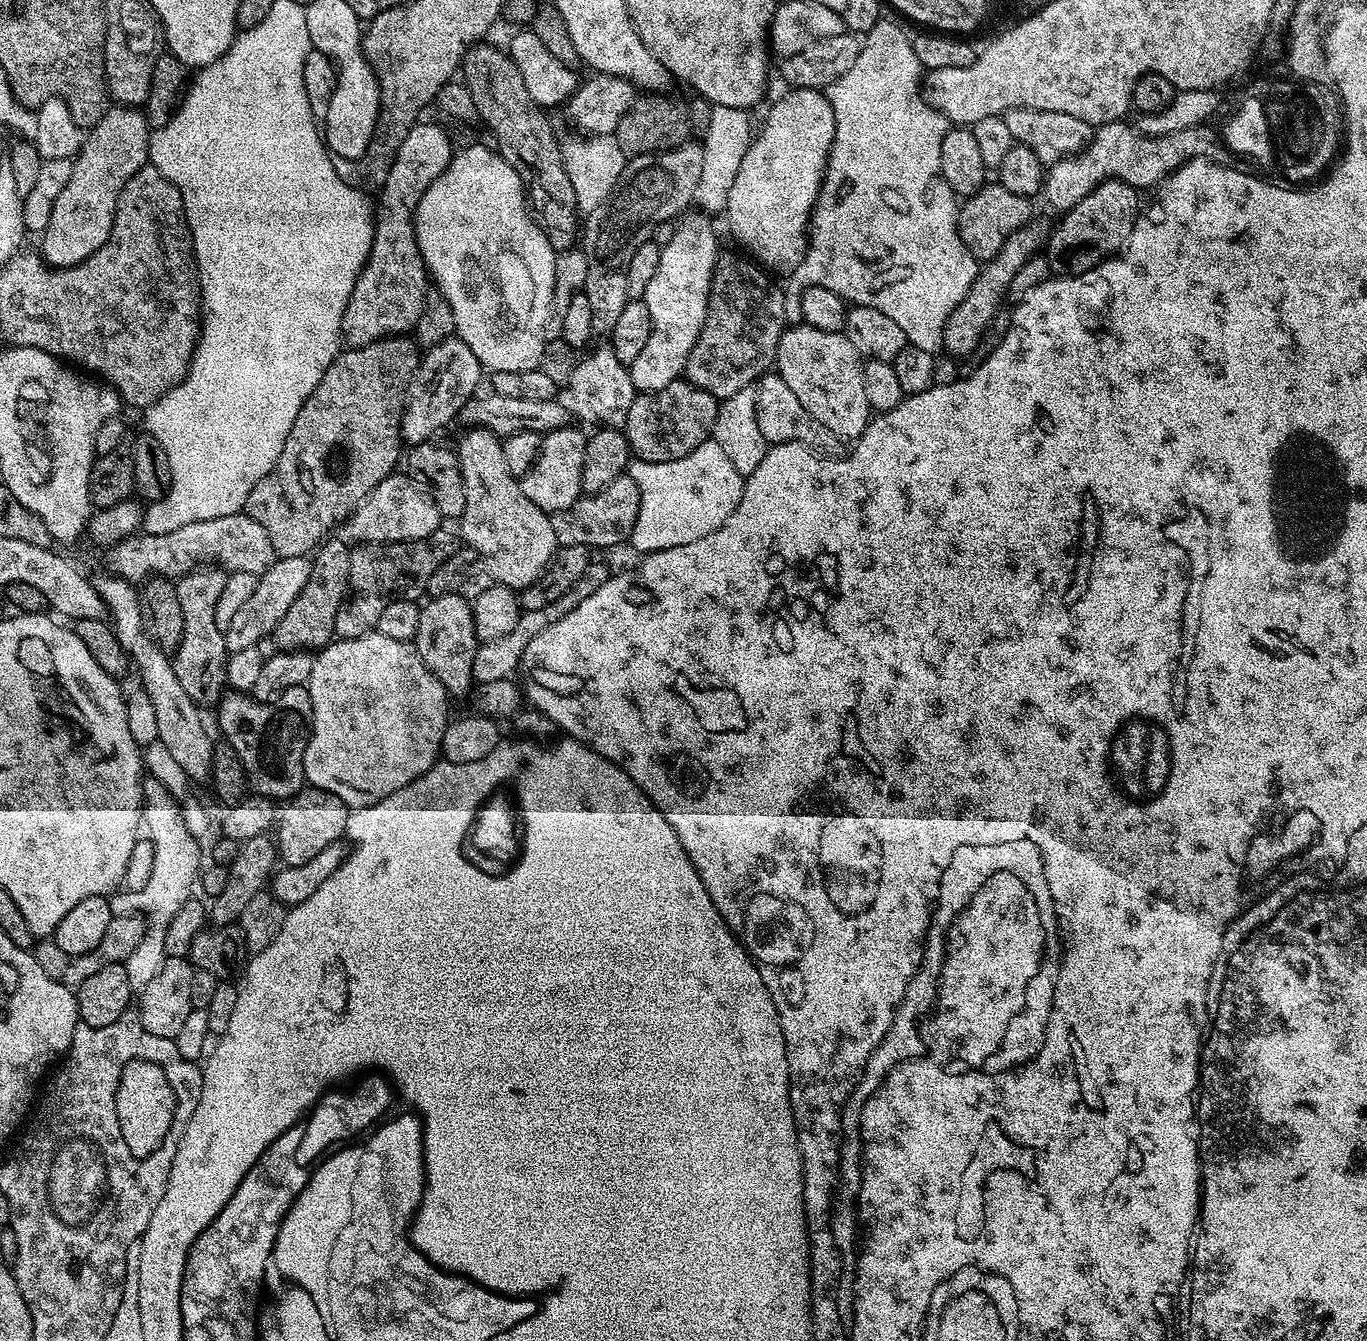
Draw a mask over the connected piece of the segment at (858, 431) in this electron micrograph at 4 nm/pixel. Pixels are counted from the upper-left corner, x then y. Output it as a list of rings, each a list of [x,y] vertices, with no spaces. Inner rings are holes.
[[[797,322],[793,328],[792,325],[785,327],[780,335],[774,361],[775,375],[780,376],[782,382],[786,382],[786,386],[790,386],[790,391],[798,398],[798,402],[802,402],[802,407],[806,409],[806,414],[810,414],[810,418],[822,422],[826,430],[830,430],[835,436],[848,442],[859,440],[862,433],[868,429],[870,409],[866,402],[866,389],[862,386],[863,369],[860,352],[854,350],[852,343],[844,337],[843,331],[830,333],[815,329],[814,326],[806,323]]]

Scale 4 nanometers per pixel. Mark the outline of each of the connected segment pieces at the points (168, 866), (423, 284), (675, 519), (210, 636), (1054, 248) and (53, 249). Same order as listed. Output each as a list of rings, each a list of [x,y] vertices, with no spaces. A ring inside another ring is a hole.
[[[158,742],[143,749],[142,759],[146,765],[148,777],[142,782],[144,811],[142,824],[148,839],[154,846],[153,873],[146,886],[140,891],[121,891],[110,898],[113,916],[142,915],[146,917],[146,927],[142,942],[134,946],[134,954],[123,963],[126,974],[130,974],[133,989],[139,990],[146,982],[154,979],[154,974],[162,970],[166,955],[163,938],[166,936],[167,924],[174,918],[180,906],[191,899],[191,890],[197,885],[202,870],[200,848],[193,836],[200,836],[208,828],[208,812],[200,804],[188,800],[184,804],[184,816],[165,786],[172,792],[180,792],[184,784],[189,783],[187,774],[178,766],[178,761],[170,755],[170,750]]]
[[[417,122],[415,126],[406,134],[406,138],[402,142],[402,146],[398,146],[398,158],[394,158],[394,166],[390,166],[390,178],[380,189],[377,203],[374,208],[374,227],[372,230],[372,249],[368,254],[368,260],[364,264],[364,269],[360,272],[360,277],[354,282],[354,290],[350,294],[350,302],[346,302],[346,310],[342,314],[342,330],[340,335],[343,343],[350,348],[361,348],[367,344],[373,344],[376,340],[385,340],[387,336],[403,336],[411,333],[415,329],[418,322],[419,312],[423,308],[425,296],[430,291],[430,277],[428,269],[424,267],[424,259],[418,250],[418,242],[416,241],[416,231],[414,230],[414,220],[416,218],[416,207],[418,202],[422,202],[422,194],[426,194],[426,190],[430,190],[430,186],[442,174],[442,170],[446,170],[448,163],[452,161],[454,155],[454,147],[452,148],[452,140],[439,128],[436,124],[424,124],[425,122]]]
[[[711,438],[674,462],[651,464],[633,459],[629,463],[627,475],[634,478],[638,494],[642,494],[638,522],[634,522],[630,537],[630,544],[640,554],[686,546],[686,542],[698,542],[698,538],[714,534],[714,530],[721,528],[730,514],[734,514],[744,493],[745,477],[734,470],[722,446],[718,446]]]
[[[201,566],[192,569],[175,581],[178,599],[182,604],[183,631],[181,644],[171,657],[174,674],[178,674],[178,683],[182,690],[198,706],[215,705],[226,691],[226,666],[230,655],[224,644],[224,634],[214,618],[214,610],[228,576],[219,566]]]
[[[1106,180],[1090,190],[1088,196],[1078,201],[1074,207],[1065,211],[1059,218],[1060,225],[1051,229],[1046,245],[1046,257],[1053,273],[1062,276],[1081,276],[1086,270],[1096,268],[1101,262],[1115,257],[1128,242],[1128,236],[1134,230],[1136,218],[1142,211],[1141,193],[1124,181]]]
[[[112,106],[83,137],[80,151],[72,160],[70,179],[62,186],[62,194],[54,198],[49,224],[39,237],[39,255],[52,268],[72,268],[110,238],[114,226],[116,203],[130,178],[149,163],[148,118],[136,106]]]

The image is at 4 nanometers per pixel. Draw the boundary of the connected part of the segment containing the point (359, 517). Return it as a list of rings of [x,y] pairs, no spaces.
[[[407,474],[387,476],[363,500],[342,525],[343,539],[353,545],[389,544],[421,540],[441,531],[442,517],[432,495],[425,488],[412,481]]]

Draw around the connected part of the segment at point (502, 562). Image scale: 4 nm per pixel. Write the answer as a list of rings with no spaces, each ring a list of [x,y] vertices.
[[[475,426],[465,432],[454,445],[466,494],[466,510],[458,520],[463,543],[484,559],[495,583],[517,590],[530,586],[547,570],[558,547],[551,515],[522,494],[519,479],[506,467],[501,437]]]

